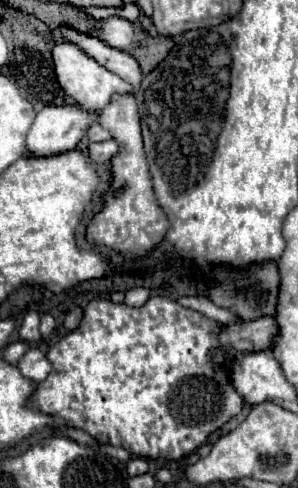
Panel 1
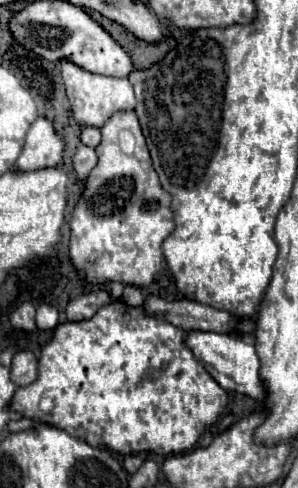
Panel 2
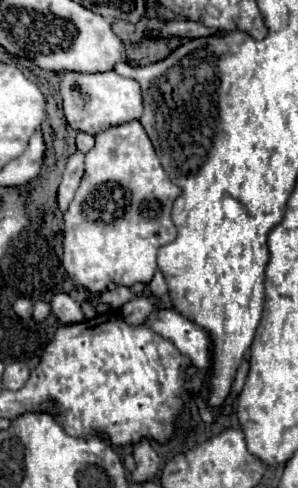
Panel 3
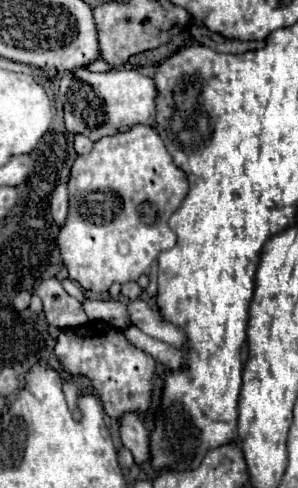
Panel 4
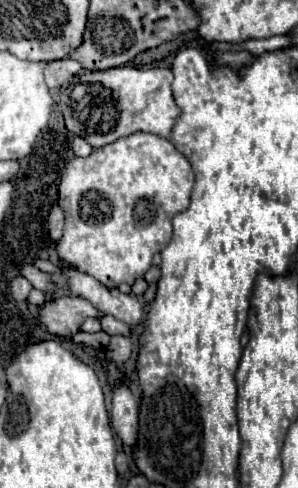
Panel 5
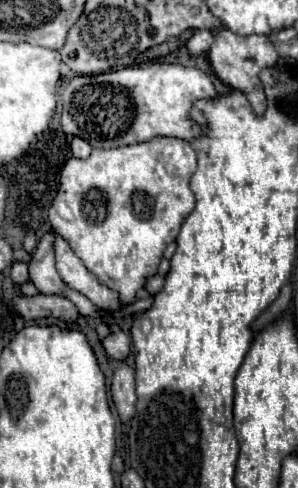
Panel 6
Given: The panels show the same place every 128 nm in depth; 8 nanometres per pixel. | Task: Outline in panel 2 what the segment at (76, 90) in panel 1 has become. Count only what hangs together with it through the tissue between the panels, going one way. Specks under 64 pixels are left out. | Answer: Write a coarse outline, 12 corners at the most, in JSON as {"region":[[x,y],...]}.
{"region":[[60,62],[72,116],[102,128],[134,110],[128,78],[98,76]]}

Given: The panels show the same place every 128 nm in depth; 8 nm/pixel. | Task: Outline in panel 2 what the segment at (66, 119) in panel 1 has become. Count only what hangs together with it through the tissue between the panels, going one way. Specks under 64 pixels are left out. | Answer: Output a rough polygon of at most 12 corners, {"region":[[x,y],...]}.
{"region":[[38,116],[14,170],[34,172],[62,160],[64,142]]}

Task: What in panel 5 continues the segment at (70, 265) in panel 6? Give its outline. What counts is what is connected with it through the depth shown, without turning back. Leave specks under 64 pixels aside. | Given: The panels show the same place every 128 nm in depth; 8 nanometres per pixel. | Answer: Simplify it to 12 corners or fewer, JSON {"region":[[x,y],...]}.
{"region":[[60,258],[72,294],[116,320],[136,326],[142,304]]}

